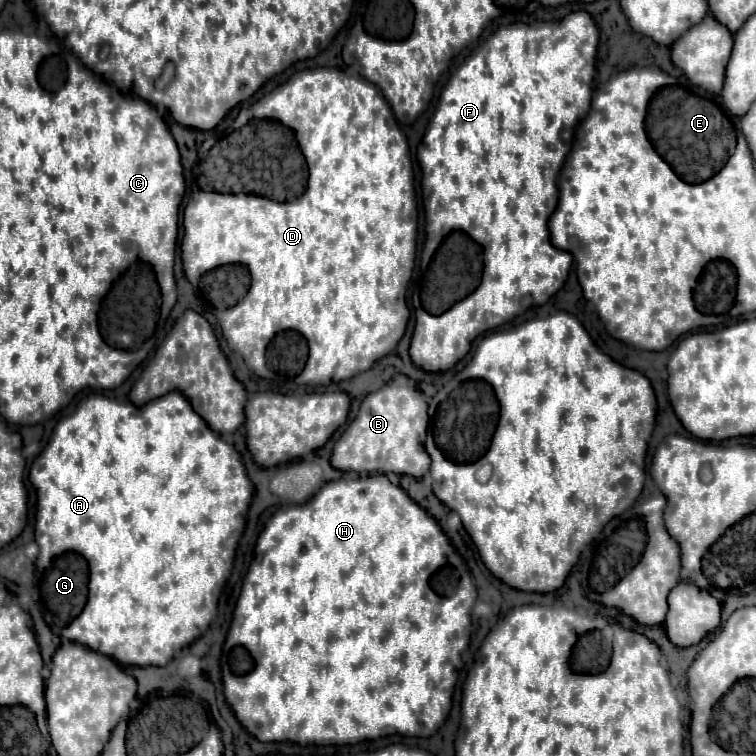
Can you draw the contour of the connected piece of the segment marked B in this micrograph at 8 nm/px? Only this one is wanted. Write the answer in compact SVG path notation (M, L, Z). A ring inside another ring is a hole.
M396 375L386 387L370 393L358 411L358 417L350 423L350 427L336 441L330 463L334 469L344 473L396 473L408 477L424 477L430 467L430 457L422 449L422 441L426 439L428 413L426 401L416 387L408 385L410 381L404 375ZM428 465L428 467L426 467Z

